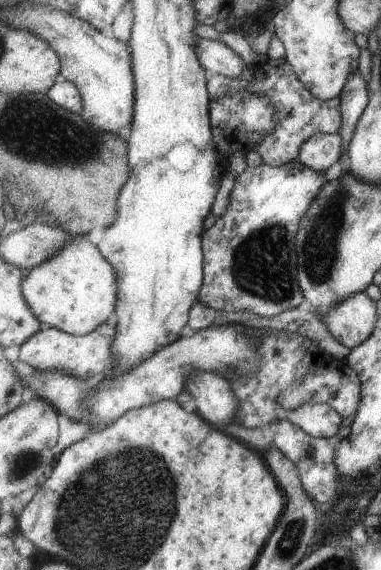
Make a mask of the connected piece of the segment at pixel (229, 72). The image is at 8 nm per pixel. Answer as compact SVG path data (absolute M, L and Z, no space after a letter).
M200 39L198 43L199 59L207 71L241 79L250 65L228 43L221 40Z

